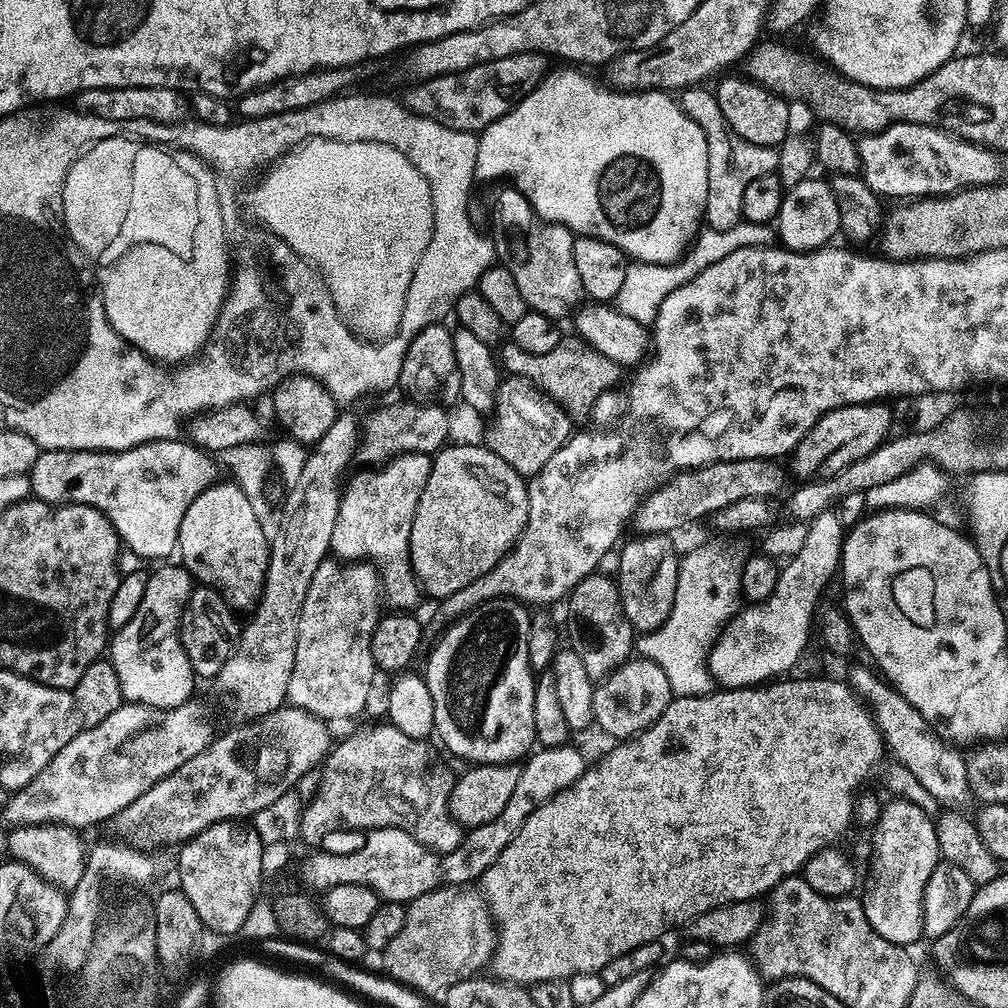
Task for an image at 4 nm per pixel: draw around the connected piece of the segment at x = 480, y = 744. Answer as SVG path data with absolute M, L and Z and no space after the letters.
M501 598L488 600L480 604L472 612L467 612L459 620L453 620L447 625L448 629L440 636L440 641L432 648L428 661L424 664L422 675L426 686L430 690L430 698L434 701L434 732L449 749L451 755L462 758L469 765L478 764L514 764L523 761L533 751L536 744L536 731L534 730L534 694L536 693L537 677L530 666L530 654L528 653L528 631L532 625L532 616L529 609L519 600Z

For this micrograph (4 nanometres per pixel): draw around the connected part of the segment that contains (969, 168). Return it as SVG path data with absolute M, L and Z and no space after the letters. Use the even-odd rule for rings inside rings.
M891 124L881 132L869 132L859 137L858 154L860 155L859 175L874 190L877 196L904 196L900 198L931 198L933 196L947 196L959 192L965 188L977 186L996 186L1001 183L1004 168L1000 165L1001 157L992 149L983 144L971 144L969 140L963 140L944 132L941 128L926 126L925 124Z

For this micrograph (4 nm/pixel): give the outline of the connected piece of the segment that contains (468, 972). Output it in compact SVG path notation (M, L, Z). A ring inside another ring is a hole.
M449 884L437 886L432 891L422 894L406 907L406 924L398 934L385 946L382 953L383 971L399 984L405 984L421 994L428 992L443 993L444 989L463 980L471 980L480 967L487 965L496 948L496 925L492 911L484 900L484 893L476 886Z

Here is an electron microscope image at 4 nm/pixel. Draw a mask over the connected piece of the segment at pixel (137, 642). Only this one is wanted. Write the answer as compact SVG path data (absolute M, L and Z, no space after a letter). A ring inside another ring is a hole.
M175 567L160 568L149 575L138 614L134 614L126 626L115 629L111 637L110 659L127 703L177 708L193 699L192 687L198 683L198 677L190 666L190 658L186 658L182 650L179 630L180 615L192 593L194 577L184 567Z

